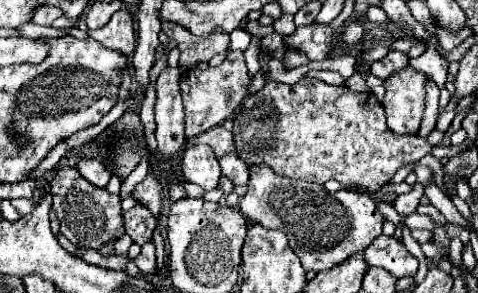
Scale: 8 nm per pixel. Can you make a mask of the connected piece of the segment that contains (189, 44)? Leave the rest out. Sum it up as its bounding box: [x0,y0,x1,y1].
[163,22,229,68]

